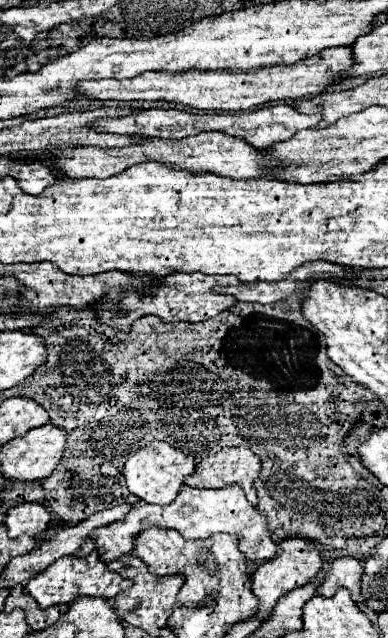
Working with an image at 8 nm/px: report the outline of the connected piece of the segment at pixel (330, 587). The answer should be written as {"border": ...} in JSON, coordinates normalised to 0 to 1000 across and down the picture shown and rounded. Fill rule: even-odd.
{"border":[[[902,871],[861,875],[851,881],[851,887],[840,890],[840,903],[825,915],[825,931],[830,934],[856,934],[871,918],[887,918],[887,922],[902,925],[907,937],[918,944],[928,944],[933,940],[933,931],[928,931],[933,897],[938,897],[933,884],[918,875],[902,875]]]}

